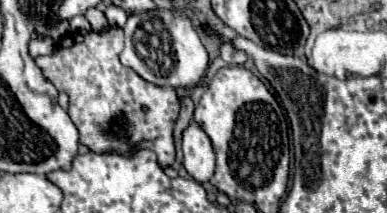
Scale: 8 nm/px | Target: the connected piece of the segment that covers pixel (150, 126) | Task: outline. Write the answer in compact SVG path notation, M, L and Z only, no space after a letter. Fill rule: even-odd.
M108 27L106 31L90 31L90 33L70 33L66 35L58 49L52 55L36 57L36 65L42 69L42 73L54 83L58 91L68 93L70 105L68 115L74 121L74 125L80 131L80 143L86 145L94 153L122 153L130 155L136 149L152 149L158 155L160 167L168 167L174 163L174 137L172 129L178 119L180 111L180 99L176 97L176 91L170 87L158 87L148 81L144 81L140 75L136 75L130 67L124 67L118 59L120 49L124 45L124 31L120 27Z

